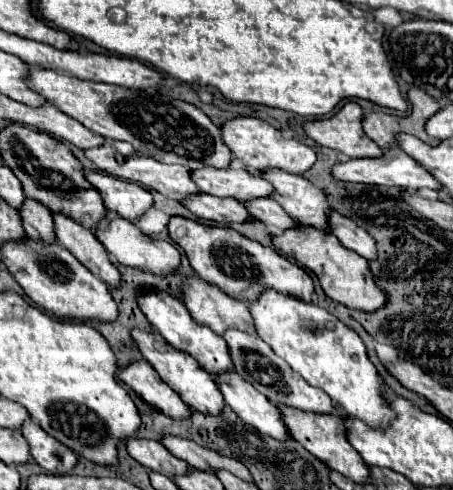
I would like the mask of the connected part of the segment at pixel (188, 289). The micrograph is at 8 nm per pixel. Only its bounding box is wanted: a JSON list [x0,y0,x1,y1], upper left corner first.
[182,277,254,335]

